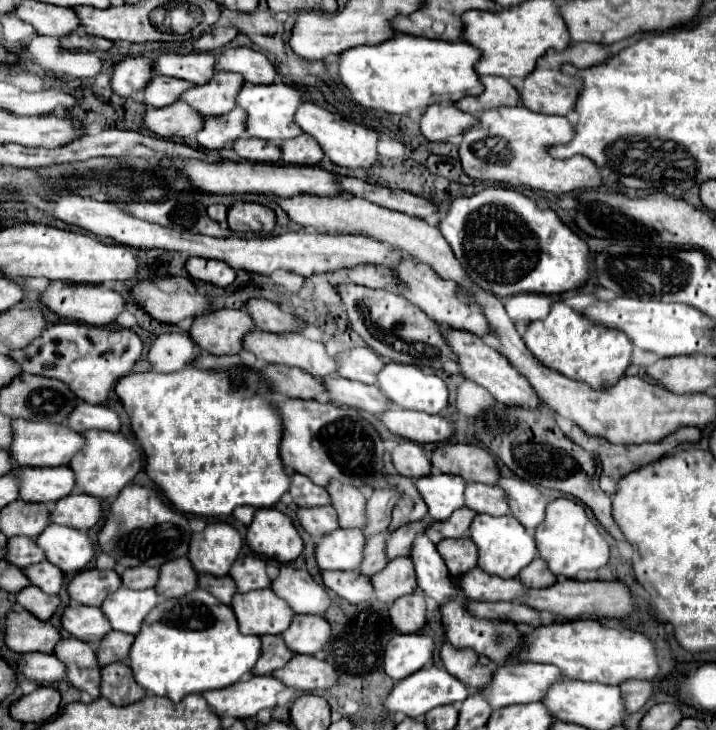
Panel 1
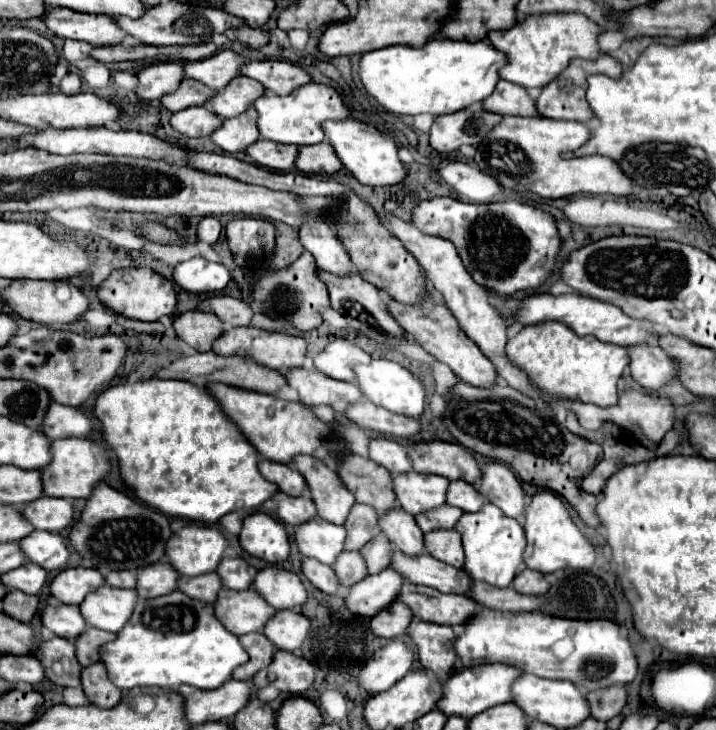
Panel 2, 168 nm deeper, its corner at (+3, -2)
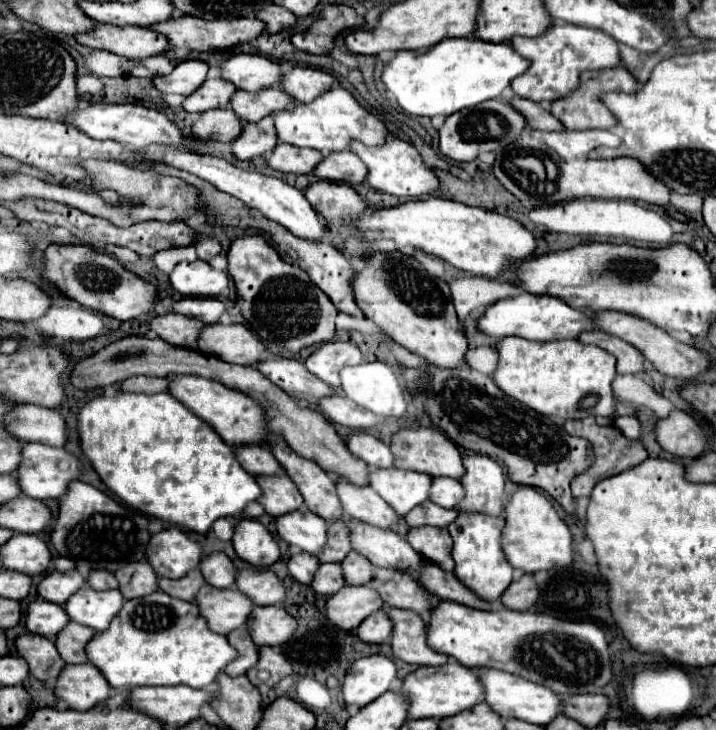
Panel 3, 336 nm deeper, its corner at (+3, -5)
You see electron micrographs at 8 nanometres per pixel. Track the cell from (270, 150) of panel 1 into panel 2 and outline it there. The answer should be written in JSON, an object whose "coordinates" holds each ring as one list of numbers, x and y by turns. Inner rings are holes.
{"coordinates":[[256,140,250,144,246,154,254,160,254,164,268,168,268,170,290,170,294,166,294,156,298,146,288,144,274,144,270,140]]}

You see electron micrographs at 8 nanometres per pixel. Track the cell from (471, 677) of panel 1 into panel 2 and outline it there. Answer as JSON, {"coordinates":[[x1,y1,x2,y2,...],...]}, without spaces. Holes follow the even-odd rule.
{"coordinates":[[432,622,410,624,408,634,418,648,418,658,422,666,434,672,440,680,450,678,458,668,458,654,454,648,454,630,450,626,440,626]]}

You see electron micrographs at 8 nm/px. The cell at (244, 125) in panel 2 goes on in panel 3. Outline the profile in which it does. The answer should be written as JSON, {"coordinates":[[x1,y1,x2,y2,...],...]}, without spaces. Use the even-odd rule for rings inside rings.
{"coordinates":[[264,117,260,123,246,123,242,135,232,143,234,155,242,161,260,155,270,155,276,145,278,137,272,117]]}

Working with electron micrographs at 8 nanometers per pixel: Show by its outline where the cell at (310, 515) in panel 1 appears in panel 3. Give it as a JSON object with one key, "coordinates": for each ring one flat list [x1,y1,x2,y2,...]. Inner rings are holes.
{"coordinates":[[282,473,282,475,256,475,254,477,258,485,262,487,262,495,258,503,264,505,266,513,272,517,284,515,290,511,298,511,304,507,304,499,294,485,294,481]]}

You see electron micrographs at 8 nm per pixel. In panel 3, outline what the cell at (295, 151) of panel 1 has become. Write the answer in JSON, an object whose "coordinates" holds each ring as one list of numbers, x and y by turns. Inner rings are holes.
{"coordinates":[[338,151,338,153,328,153,324,161,316,167,314,171,320,179,336,181,336,183,364,183,366,181,366,165,360,161,358,155,352,151]]}

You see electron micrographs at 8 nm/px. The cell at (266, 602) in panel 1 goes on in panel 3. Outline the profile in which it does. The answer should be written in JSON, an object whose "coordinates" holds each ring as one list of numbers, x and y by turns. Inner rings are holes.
{"coordinates":[[204,583,196,599,196,607,210,625,210,631,218,635,228,635,230,631,248,623,254,603,238,589,216,589]]}

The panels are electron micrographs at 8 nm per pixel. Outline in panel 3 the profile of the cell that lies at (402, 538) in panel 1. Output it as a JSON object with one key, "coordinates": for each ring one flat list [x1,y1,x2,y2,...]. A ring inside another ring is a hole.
{"coordinates":[[350,551,340,565,342,565,342,575,346,579,346,585,366,585,366,583,370,583,372,563,368,559,362,559,362,555,358,555,356,551]]}

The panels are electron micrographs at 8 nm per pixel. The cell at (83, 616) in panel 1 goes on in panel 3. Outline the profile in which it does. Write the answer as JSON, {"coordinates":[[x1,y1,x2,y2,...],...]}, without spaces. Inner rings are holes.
{"coordinates":[[38,597,28,605,26,611,26,629,48,639,54,639,68,621,70,617,66,615,66,611,62,611,60,605,46,603]]}

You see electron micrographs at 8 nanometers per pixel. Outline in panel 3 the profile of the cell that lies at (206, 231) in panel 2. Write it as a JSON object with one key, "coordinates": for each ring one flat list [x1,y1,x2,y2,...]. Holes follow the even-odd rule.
{"coordinates":[[210,237,210,239,198,239,198,243,196,243,196,253,198,253,198,257,202,261,214,259,216,255,220,255,220,251,222,251,222,247,220,247,218,239,214,239,214,237]]}

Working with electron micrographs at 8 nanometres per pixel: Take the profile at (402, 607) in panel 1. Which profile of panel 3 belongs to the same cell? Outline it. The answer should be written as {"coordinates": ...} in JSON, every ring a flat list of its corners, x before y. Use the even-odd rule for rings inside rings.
{"coordinates":[[376,611,360,623,356,635,364,643,386,643,390,639,390,619,382,611]]}

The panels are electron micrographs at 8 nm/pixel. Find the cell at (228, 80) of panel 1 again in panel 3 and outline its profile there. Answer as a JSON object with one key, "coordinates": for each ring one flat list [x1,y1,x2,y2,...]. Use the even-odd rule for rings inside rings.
{"coordinates":[[278,87,260,91,260,93,250,93,250,91,236,91,230,107,236,111,236,115,242,121,260,121,268,115,274,115,274,111,286,111,294,107,294,99,280,91]]}

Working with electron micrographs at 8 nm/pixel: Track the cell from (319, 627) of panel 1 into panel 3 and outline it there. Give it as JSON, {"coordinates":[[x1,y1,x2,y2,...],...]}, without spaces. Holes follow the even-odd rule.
{"coordinates":[[256,605,250,617,250,635,258,645,282,645,296,629,296,619,282,605]]}

